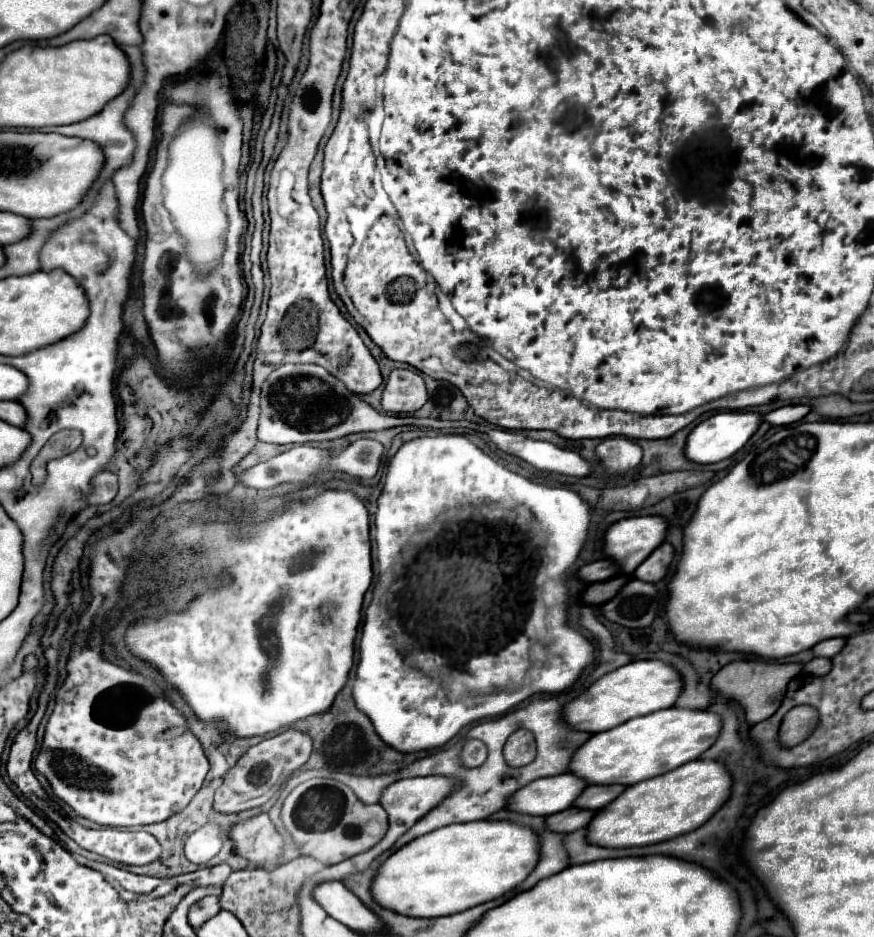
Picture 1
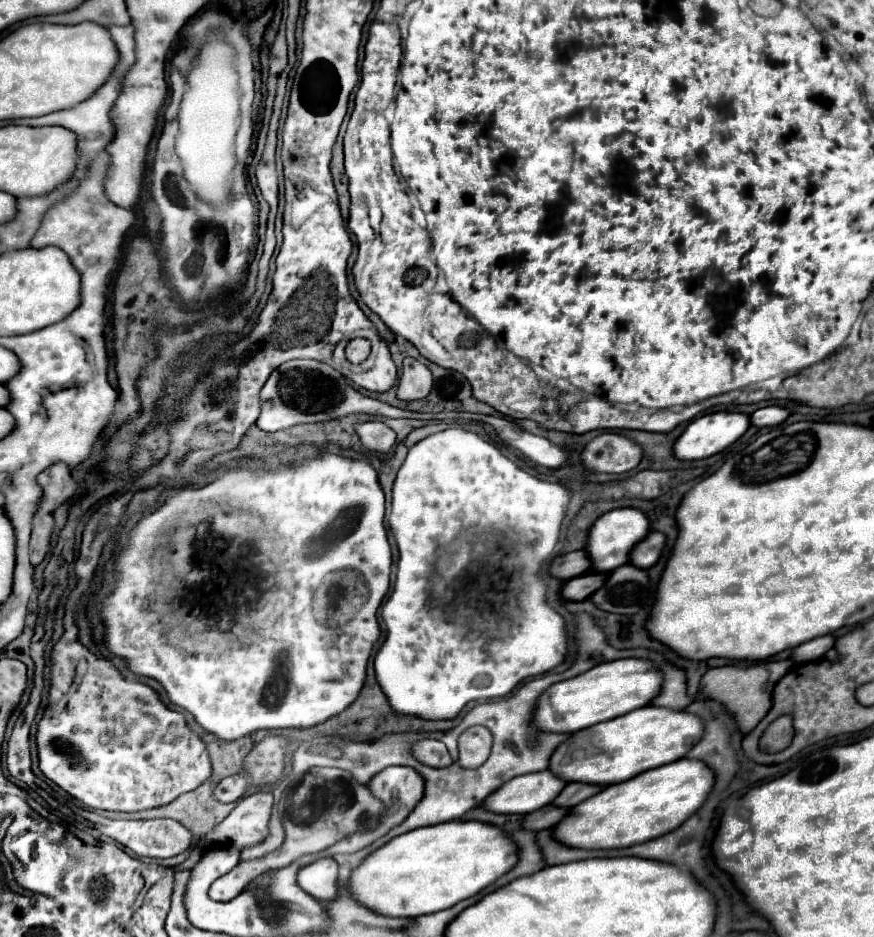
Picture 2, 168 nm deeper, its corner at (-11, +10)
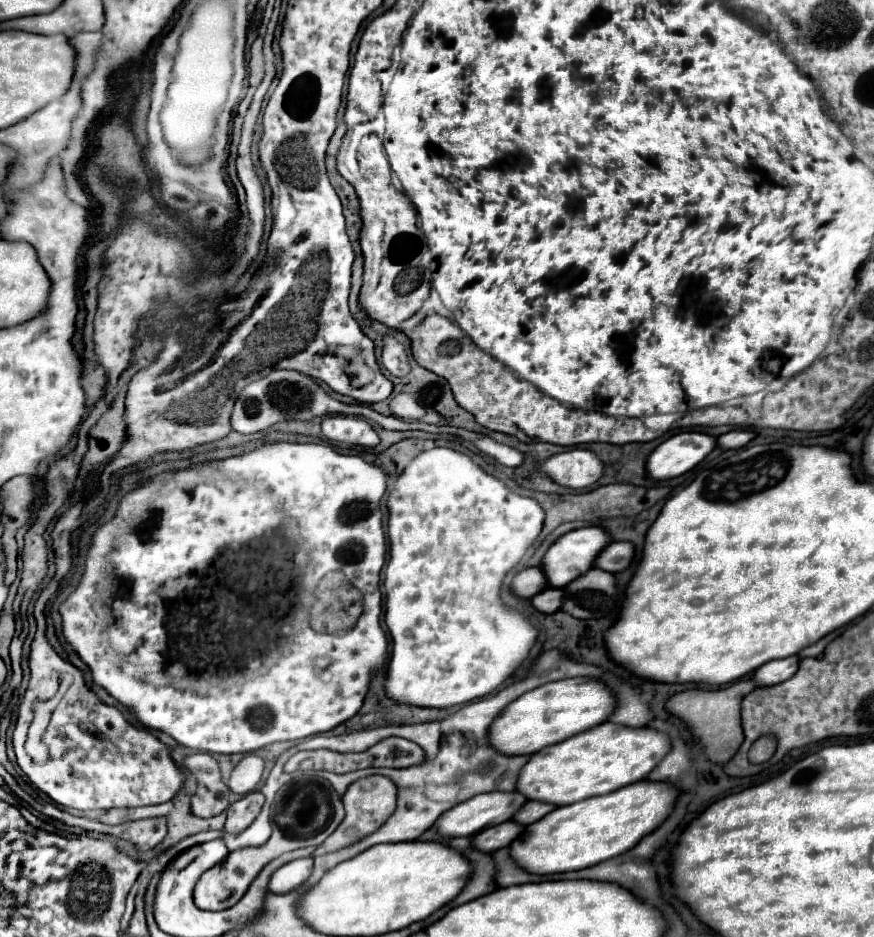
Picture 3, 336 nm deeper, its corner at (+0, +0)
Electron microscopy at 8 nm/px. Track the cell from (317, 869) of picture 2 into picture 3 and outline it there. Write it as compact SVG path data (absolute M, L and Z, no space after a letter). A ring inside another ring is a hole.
M302 858L302 860L294 860L288 866L282 866L274 872L274 876L270 878L270 892L274 894L286 894L292 892L294 888L302 886L310 874L312 874L312 858Z

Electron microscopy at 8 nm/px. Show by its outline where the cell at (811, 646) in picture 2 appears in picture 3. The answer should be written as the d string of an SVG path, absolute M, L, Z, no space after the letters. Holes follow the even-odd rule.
M790 656L790 658L782 658L782 660L774 660L774 662L766 662L766 666L760 666L754 674L754 680L758 686L774 686L780 684L784 680L788 680L790 676L794 676L794 672L798 670L798 656Z

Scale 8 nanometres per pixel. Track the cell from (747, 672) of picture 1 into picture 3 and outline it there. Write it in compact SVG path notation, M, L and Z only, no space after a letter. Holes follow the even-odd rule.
M748 678L748 680L738 680L734 684L728 684L726 688L718 688L718 690L698 690L698 688L684 690L668 700L666 710L674 716L680 716L682 720L686 720L690 724L692 732L704 746L708 760L712 760L716 764L726 764L736 754L736 750L740 748L740 744L744 740L742 722L740 722L740 702L754 688L756 688L756 682L752 678Z

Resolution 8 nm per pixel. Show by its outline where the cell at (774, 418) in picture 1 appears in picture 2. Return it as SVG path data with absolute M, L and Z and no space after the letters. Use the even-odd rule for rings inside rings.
M765 406L751 414L753 426L777 426L787 418L787 410L779 406Z

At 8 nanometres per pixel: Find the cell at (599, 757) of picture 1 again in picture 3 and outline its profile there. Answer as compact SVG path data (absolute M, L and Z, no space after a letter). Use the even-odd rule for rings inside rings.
M604 722L598 728L532 754L530 762L518 776L518 792L526 794L528 800L542 800L556 806L574 804L588 796L610 794L622 786L644 780L670 748L670 736L664 732Z

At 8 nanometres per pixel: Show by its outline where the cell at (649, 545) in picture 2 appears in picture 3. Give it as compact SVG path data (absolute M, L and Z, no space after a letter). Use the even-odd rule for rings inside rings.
M612 542L596 562L596 568L602 568L606 572L618 574L624 572L634 558L634 544L632 542Z

